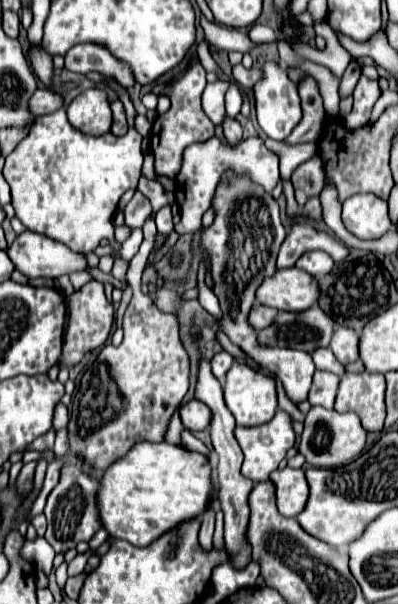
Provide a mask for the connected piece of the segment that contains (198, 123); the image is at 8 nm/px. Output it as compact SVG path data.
M195 58L191 68L183 74L181 80L177 80L171 86L153 86L153 92L167 94L171 98L171 108L165 114L157 116L157 120L153 122L153 128L151 128L151 150L155 154L155 172L157 174L165 174L165 176L175 178L181 168L183 150L193 142L203 142L213 136L215 126L201 108L201 94L205 90L205 84L207 84L205 68Z

